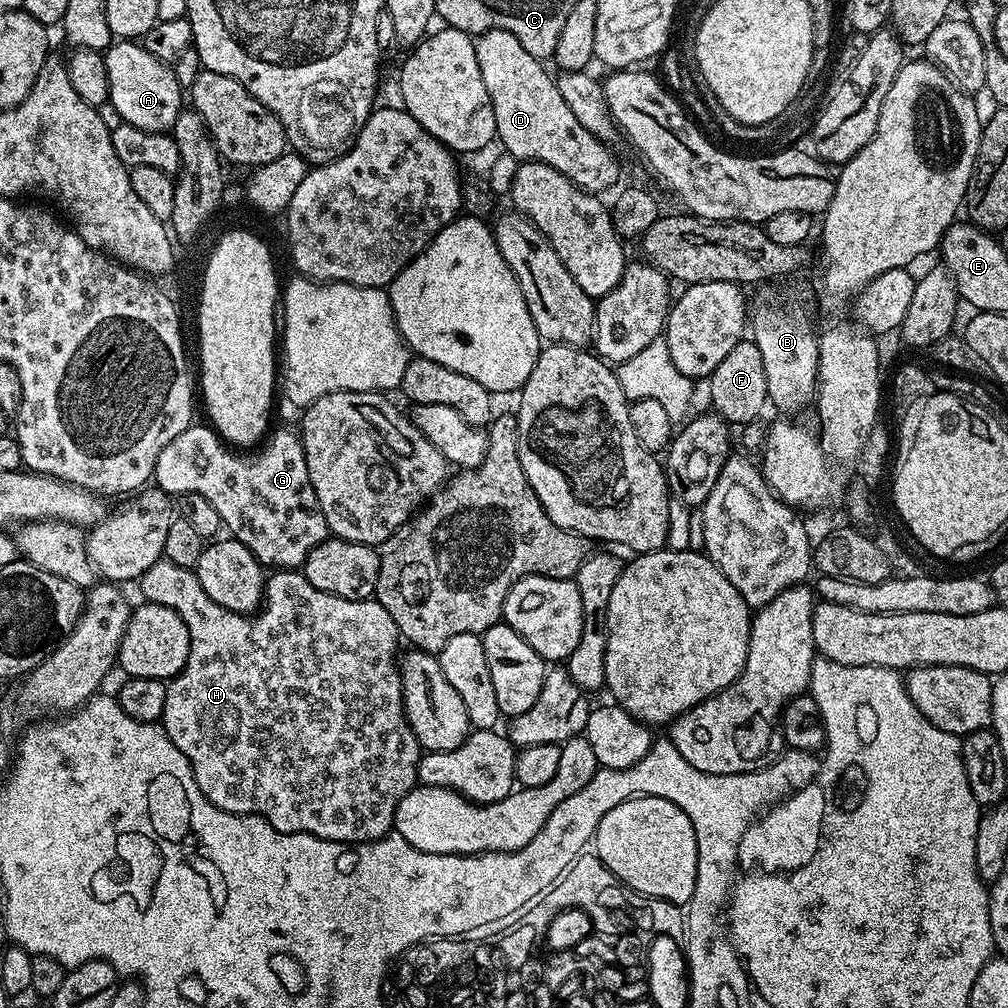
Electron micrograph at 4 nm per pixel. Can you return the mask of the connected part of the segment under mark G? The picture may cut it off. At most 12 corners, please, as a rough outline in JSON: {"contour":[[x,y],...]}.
{"contour":[[196,422],[159,488],[202,494],[260,565],[329,539],[299,431],[237,454]]}

